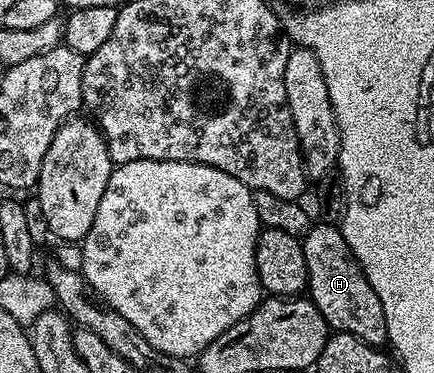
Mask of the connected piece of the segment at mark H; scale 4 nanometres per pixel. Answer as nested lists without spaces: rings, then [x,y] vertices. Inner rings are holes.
[[[316,221],[302,236],[306,269],[308,270],[307,298],[322,313],[333,332],[341,331],[347,335],[358,337],[372,347],[383,348],[388,343],[386,329],[386,312],[382,309],[382,301],[378,301],[378,293],[366,281],[364,270],[352,256],[350,245],[346,245],[346,237],[335,223]]]

